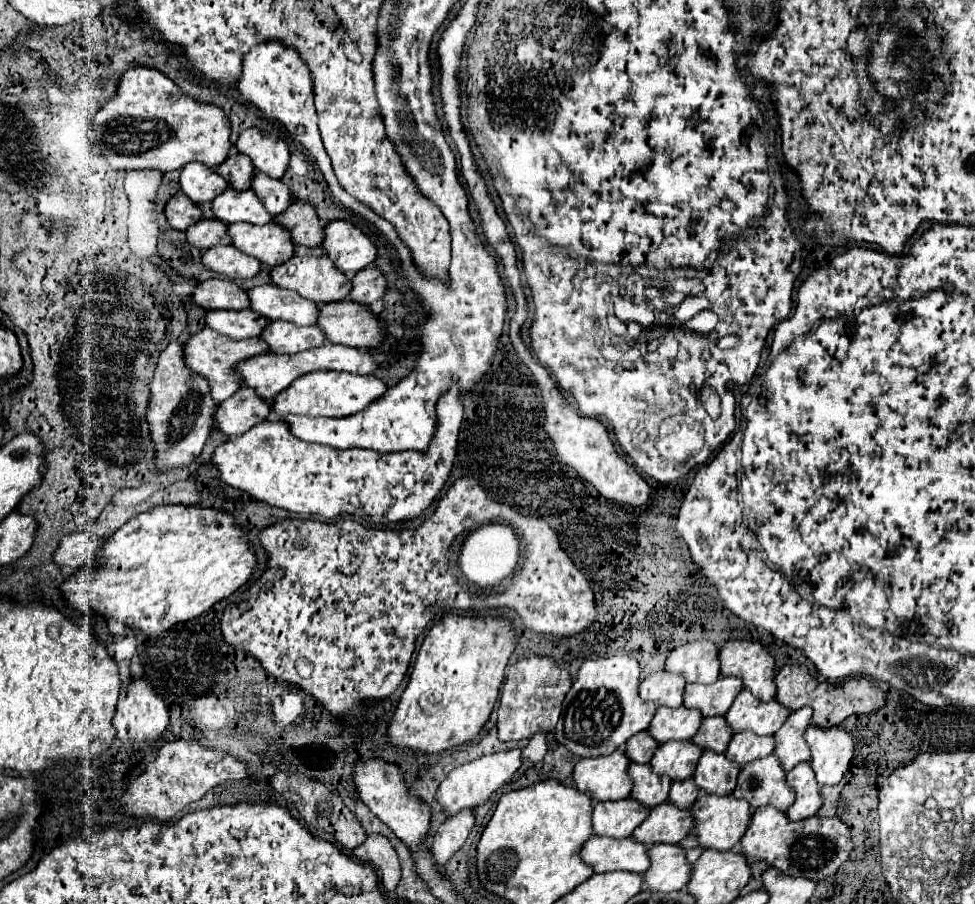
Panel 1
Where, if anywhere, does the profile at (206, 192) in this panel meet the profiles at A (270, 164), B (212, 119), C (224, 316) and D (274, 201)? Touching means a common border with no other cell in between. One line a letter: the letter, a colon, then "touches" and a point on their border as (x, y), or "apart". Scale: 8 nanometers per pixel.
A: apart
B: touches (197, 161)
C: apart
D: apart

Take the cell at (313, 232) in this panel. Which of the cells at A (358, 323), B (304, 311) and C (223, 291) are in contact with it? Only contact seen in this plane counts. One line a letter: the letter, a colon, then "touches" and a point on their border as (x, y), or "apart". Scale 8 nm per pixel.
A: apart
B: apart
C: apart

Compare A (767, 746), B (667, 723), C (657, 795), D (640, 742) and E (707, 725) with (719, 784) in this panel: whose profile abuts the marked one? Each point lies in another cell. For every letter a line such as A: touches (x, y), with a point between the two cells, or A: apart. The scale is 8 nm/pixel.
A: touches (732, 760)
B: apart
C: apart
D: apart
E: touches (714, 751)

